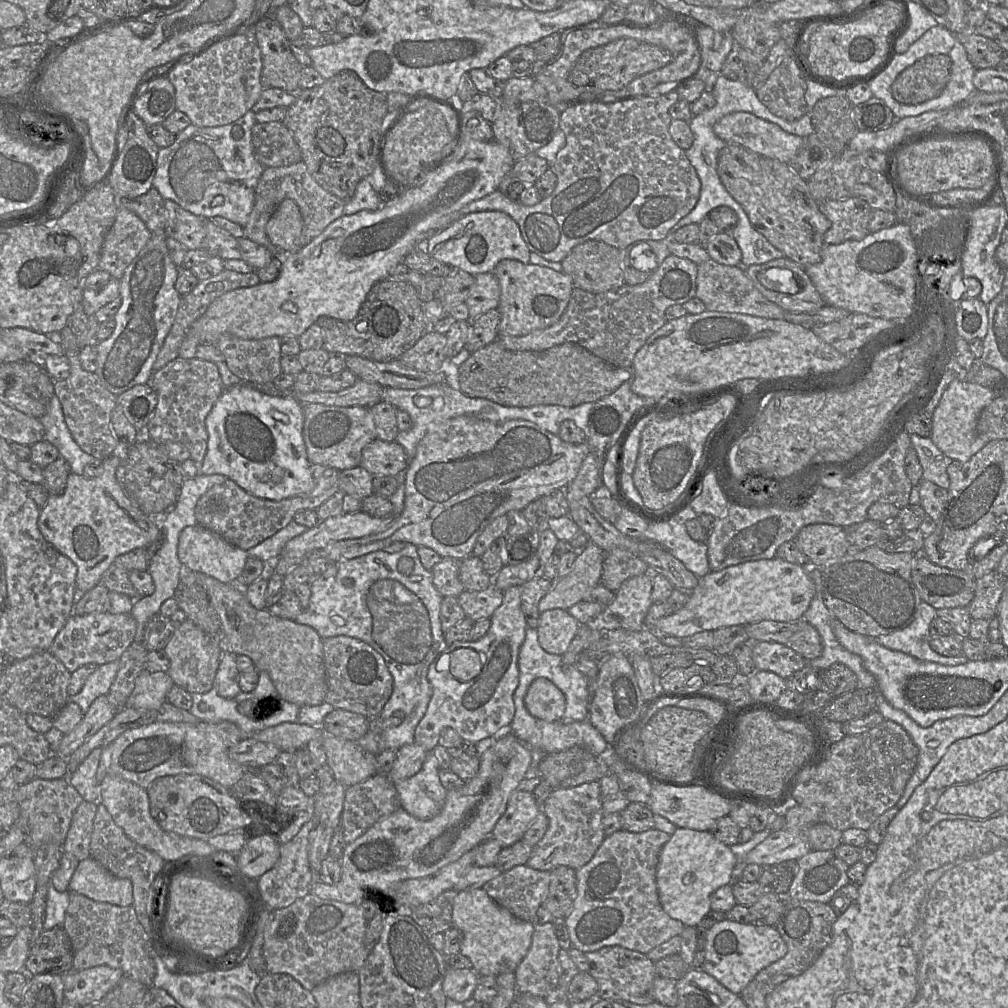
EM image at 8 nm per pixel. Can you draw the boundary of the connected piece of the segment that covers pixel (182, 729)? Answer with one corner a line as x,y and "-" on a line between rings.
221,721
196,724
180,722
153,722
122,733
111,743
111,756
108,774
121,777
147,790
153,780
163,776
177,774
197,774
214,780
230,789
248,770
229,757
229,749
241,741
241,732
232,722

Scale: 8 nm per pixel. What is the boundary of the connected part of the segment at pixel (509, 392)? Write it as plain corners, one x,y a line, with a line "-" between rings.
494,341
471,353
458,368
451,369
458,388
472,398
485,398
503,406
532,407
537,405
561,405
573,407
597,400
614,392
632,375
632,368
607,364
577,343
565,342
542,352
510,351

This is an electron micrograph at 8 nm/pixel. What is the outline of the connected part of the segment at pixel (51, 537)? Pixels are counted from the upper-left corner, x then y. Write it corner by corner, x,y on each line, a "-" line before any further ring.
115,453
101,463
102,472
92,478
70,473
63,493
49,496
38,519
43,538
77,567
76,588
82,592
97,585
119,555
147,548
157,541
161,527
155,517
149,517
125,495
123,485
116,479
122,453

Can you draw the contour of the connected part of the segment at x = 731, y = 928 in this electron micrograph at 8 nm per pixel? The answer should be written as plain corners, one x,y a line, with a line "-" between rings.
725,919
714,925
706,935
705,959
701,969
739,995
762,969
783,958
786,953
787,945
775,926

